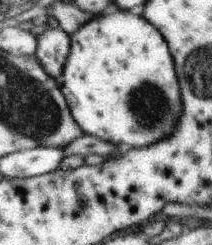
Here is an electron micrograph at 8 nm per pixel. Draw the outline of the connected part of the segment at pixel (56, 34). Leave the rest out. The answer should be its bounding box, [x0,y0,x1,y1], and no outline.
[35,28,70,84]

